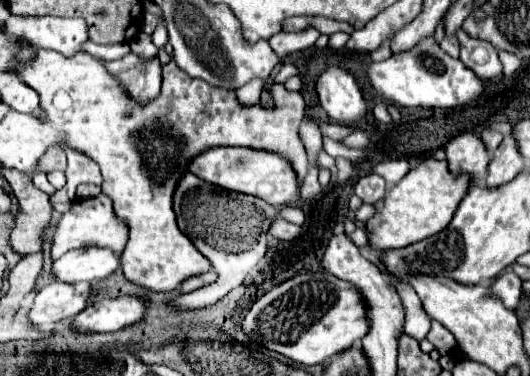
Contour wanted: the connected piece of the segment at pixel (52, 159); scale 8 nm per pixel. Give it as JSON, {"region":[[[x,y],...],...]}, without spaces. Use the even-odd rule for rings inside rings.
{"region":[[[49,148],[49,152],[41,158],[41,170],[65,170],[65,152],[61,148]]]}

